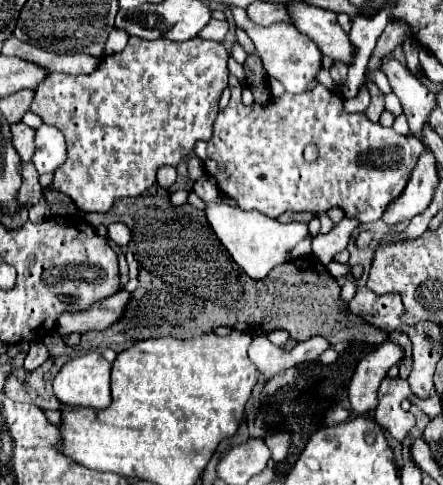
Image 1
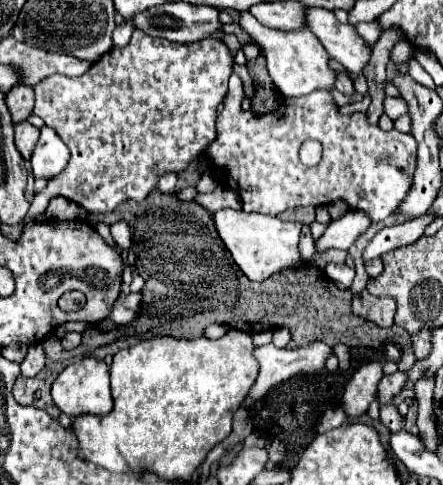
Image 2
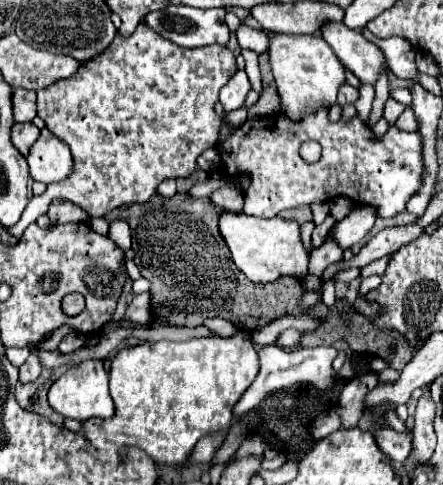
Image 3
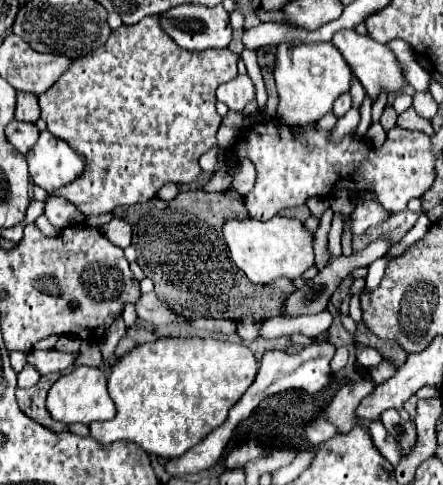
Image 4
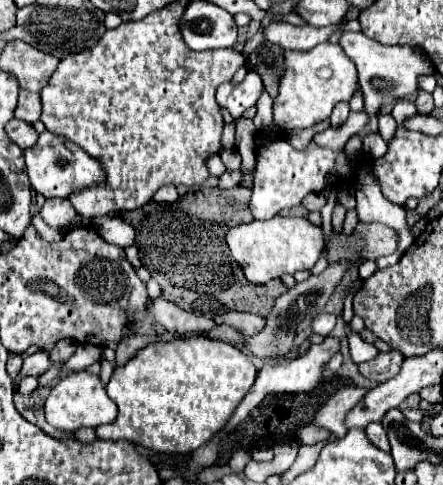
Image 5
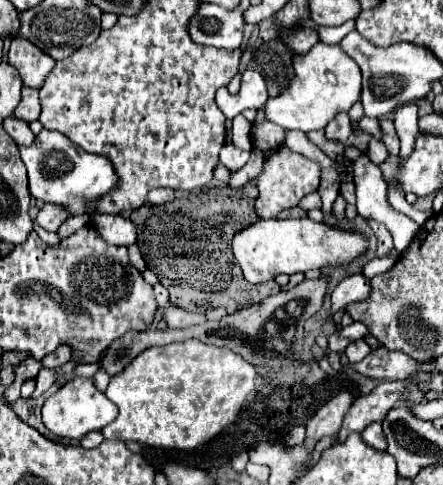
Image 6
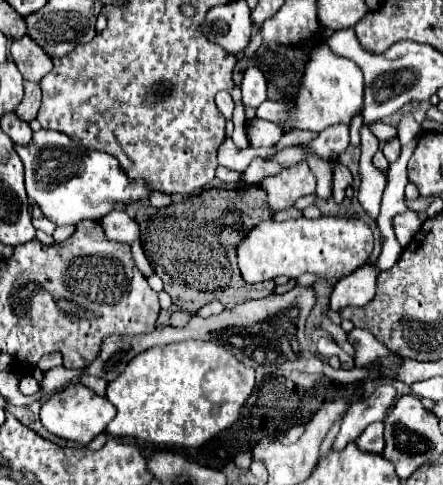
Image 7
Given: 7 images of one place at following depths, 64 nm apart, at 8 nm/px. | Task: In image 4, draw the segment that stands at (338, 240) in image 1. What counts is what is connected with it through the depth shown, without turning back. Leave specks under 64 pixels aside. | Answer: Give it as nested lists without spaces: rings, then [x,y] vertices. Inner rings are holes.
[[[362,196],[356,202],[356,210],[352,212],[352,234],[360,236],[368,228],[388,220],[390,216],[392,216],[390,212],[384,212],[384,208],[380,208],[380,202],[376,200],[376,196]]]

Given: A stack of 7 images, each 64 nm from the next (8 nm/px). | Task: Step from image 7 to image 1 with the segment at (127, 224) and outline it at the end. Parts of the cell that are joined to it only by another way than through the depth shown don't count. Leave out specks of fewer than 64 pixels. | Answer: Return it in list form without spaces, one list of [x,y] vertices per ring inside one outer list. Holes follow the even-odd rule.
[[[116,222],[116,224],[110,224],[108,226],[108,236],[120,244],[120,246],[126,246],[130,242],[130,232],[128,232],[128,226],[122,224],[122,222]]]

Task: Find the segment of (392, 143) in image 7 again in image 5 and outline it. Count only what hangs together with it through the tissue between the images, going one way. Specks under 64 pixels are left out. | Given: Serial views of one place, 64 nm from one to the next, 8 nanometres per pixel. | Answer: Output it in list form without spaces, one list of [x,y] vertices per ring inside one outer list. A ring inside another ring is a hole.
[[[384,112],[384,114],[378,116],[378,132],[380,132],[380,136],[382,136],[386,142],[392,140],[392,136],[396,134],[396,122],[394,122],[392,114]]]

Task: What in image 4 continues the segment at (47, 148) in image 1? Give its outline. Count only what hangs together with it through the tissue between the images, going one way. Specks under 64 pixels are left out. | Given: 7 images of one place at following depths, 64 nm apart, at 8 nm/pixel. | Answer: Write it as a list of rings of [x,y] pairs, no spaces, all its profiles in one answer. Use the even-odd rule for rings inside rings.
[[[48,130],[40,132],[40,138],[26,154],[26,160],[32,184],[44,188],[48,194],[80,178],[86,168],[84,156],[78,156],[70,144],[58,140]]]

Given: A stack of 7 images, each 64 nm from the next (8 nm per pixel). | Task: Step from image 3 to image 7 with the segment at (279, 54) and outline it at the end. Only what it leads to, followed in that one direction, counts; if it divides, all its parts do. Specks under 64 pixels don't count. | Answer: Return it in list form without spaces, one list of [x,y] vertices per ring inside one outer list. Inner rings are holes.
[[[318,44],[312,48],[312,58],[306,64],[302,86],[294,102],[272,102],[266,100],[256,108],[256,116],[262,120],[270,120],[276,124],[286,124],[288,128],[300,128],[300,130],[314,130],[322,132],[328,126],[334,124],[346,124],[350,126],[352,118],[362,112],[364,106],[364,78],[362,70],[356,62],[348,58],[336,56],[328,44]]]

